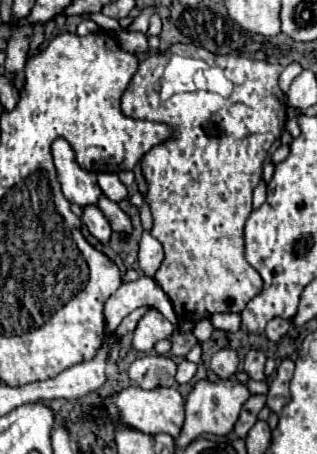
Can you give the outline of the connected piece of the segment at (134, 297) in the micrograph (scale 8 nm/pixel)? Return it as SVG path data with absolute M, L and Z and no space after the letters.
M141 276L135 282L121 284L111 294L111 298L105 302L105 308L103 308L103 314L105 314L105 334L115 334L115 330L119 328L119 322L123 322L123 318L127 314L131 314L133 310L137 310L137 308L141 308L145 304L147 306L155 306L173 324L179 322L177 316L175 316L175 310L171 306L171 300L157 286L157 282L153 278Z

